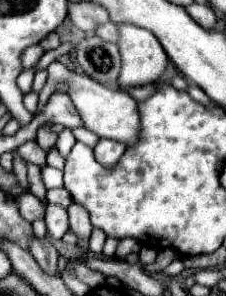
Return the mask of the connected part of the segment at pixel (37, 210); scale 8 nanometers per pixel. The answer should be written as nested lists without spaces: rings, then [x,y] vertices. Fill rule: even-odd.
[[[32,193],[20,195],[20,199],[16,199],[16,203],[18,203],[20,215],[22,215],[26,221],[30,221],[30,223],[36,221],[36,219],[40,219],[40,217],[44,217],[44,213],[46,213],[44,203],[42,203],[38,197],[34,197]]]

